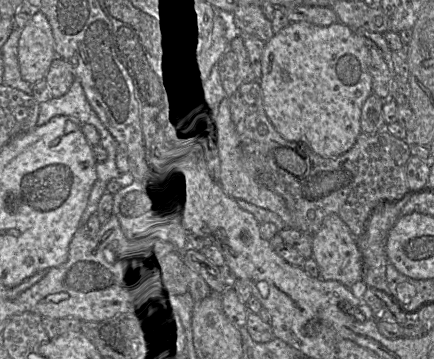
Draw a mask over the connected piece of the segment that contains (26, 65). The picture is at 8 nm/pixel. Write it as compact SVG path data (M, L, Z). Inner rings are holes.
M36 8L31 19L21 29L18 40L18 66L22 78L32 85L45 78L55 56L51 25L41 9Z

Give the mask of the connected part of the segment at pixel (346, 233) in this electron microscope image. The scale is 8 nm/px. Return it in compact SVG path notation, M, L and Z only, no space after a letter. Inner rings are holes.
M328 215L322 223L320 230L313 235L313 253L312 257L317 262L320 278L336 280L353 292L365 286L362 282L363 260L360 249L357 245L357 239L351 233L347 224L337 215Z

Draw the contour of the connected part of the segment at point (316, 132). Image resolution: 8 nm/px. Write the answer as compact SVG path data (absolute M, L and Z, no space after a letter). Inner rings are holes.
M337 22L328 27L290 23L266 43L261 58L259 85L263 110L273 129L286 141L307 145L323 158L349 151L361 131L361 111L372 94L370 48L352 28Z

